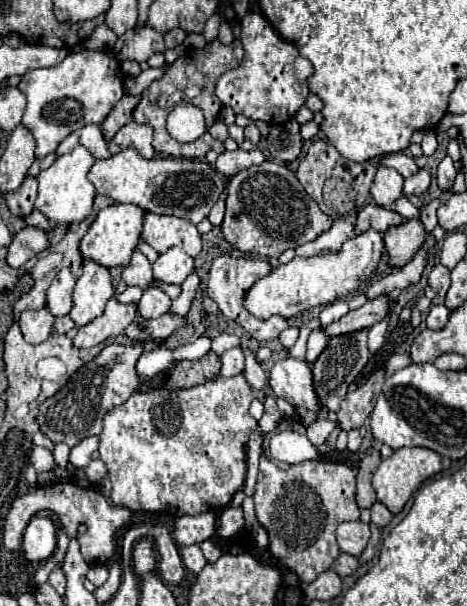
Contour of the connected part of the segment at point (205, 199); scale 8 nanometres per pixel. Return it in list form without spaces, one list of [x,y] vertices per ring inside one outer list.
[[[123,149],[109,159],[95,161],[87,177],[101,195],[115,203],[133,203],[149,213],[175,215],[195,225],[207,217],[225,191],[225,177],[221,177],[205,159],[143,159],[133,149]]]

